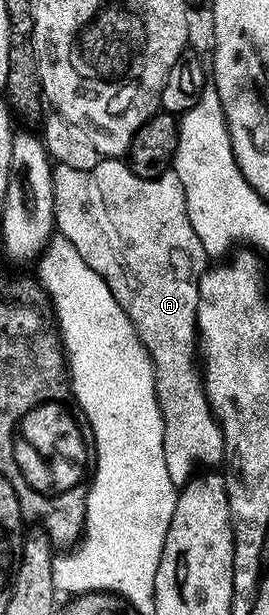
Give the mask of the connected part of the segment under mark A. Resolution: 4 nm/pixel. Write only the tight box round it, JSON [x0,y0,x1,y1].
[52,158,225,488]

